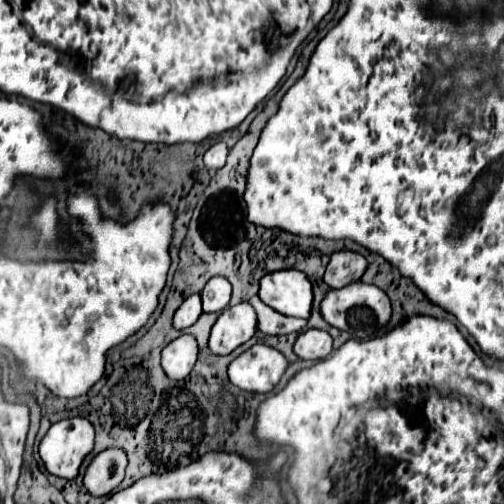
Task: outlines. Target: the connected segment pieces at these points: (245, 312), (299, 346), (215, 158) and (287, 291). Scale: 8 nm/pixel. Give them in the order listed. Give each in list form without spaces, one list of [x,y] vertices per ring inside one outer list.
[[[239,303],[221,311],[209,337],[209,349],[215,355],[229,355],[249,341],[257,331],[257,317],[249,303]]]
[[[305,329],[297,337],[297,341],[293,345],[293,353],[301,359],[319,361],[319,359],[325,359],[333,351],[331,345],[333,345],[333,339],[327,331]]]
[[[215,143],[215,145],[211,145],[211,147],[207,149],[203,155],[203,161],[207,169],[211,169],[211,171],[215,173],[217,169],[221,169],[221,167],[225,165],[227,155],[229,155],[227,145],[225,145],[225,143]]]
[[[281,269],[267,273],[259,281],[259,299],[281,315],[307,319],[313,303],[311,283],[297,269]]]

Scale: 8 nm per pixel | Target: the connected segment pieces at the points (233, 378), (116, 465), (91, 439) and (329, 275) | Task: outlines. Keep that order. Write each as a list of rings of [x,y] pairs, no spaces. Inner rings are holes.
[[[257,343],[235,357],[229,365],[229,381],[253,393],[269,393],[287,369],[287,359],[273,347]]]
[[[121,449],[99,453],[85,473],[85,487],[93,497],[109,497],[125,477],[127,457]]]
[[[83,417],[63,419],[39,443],[39,455],[48,472],[72,480],[95,445],[95,429]]]
[[[337,251],[331,255],[323,281],[331,289],[339,289],[353,281],[359,281],[359,277],[363,275],[365,269],[367,269],[367,261],[361,255],[357,255],[353,251]]]

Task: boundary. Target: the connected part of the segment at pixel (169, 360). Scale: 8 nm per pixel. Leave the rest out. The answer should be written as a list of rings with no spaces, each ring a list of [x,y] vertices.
[[[181,335],[163,349],[161,367],[173,381],[183,381],[197,361],[197,341],[191,335]]]

